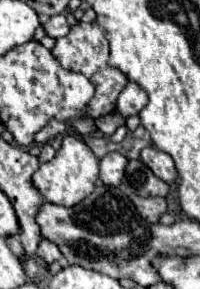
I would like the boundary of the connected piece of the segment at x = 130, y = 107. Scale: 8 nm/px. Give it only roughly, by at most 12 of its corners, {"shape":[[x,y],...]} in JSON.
{"shape":[[130,83],[118,95],[118,113],[138,115],[148,103],[146,91]]}

